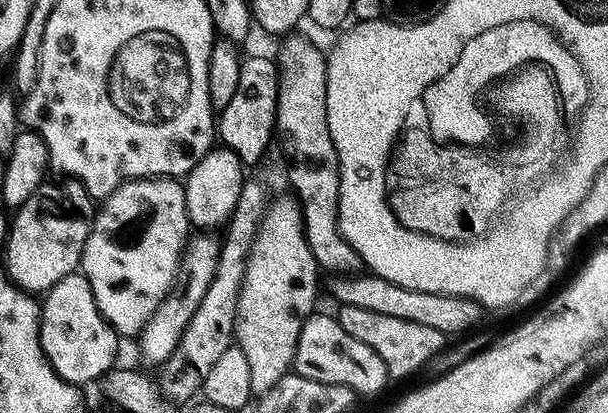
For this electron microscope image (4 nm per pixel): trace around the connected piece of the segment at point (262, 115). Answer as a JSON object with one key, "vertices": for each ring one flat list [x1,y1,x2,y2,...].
{"vertices":[[262,54,243,57,241,64,236,92,217,115,216,134,221,145,236,152,243,164,256,164,271,149,270,137,274,138,276,134,279,70,273,57,265,58]]}

